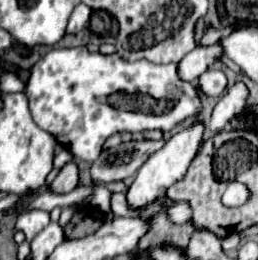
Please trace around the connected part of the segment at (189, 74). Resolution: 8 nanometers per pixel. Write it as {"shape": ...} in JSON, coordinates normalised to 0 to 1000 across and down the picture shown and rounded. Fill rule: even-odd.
{"shape":[[[849,165],[833,173],[810,173],[810,181],[787,181],[787,173],[764,173],[740,204],[725,204],[694,250],[686,250],[686,273],[694,273],[694,304],[709,312],[733,312],[733,319],[756,319],[764,296],[802,273],[833,235],[849,235],[864,219],[864,181],[849,181]]]}

